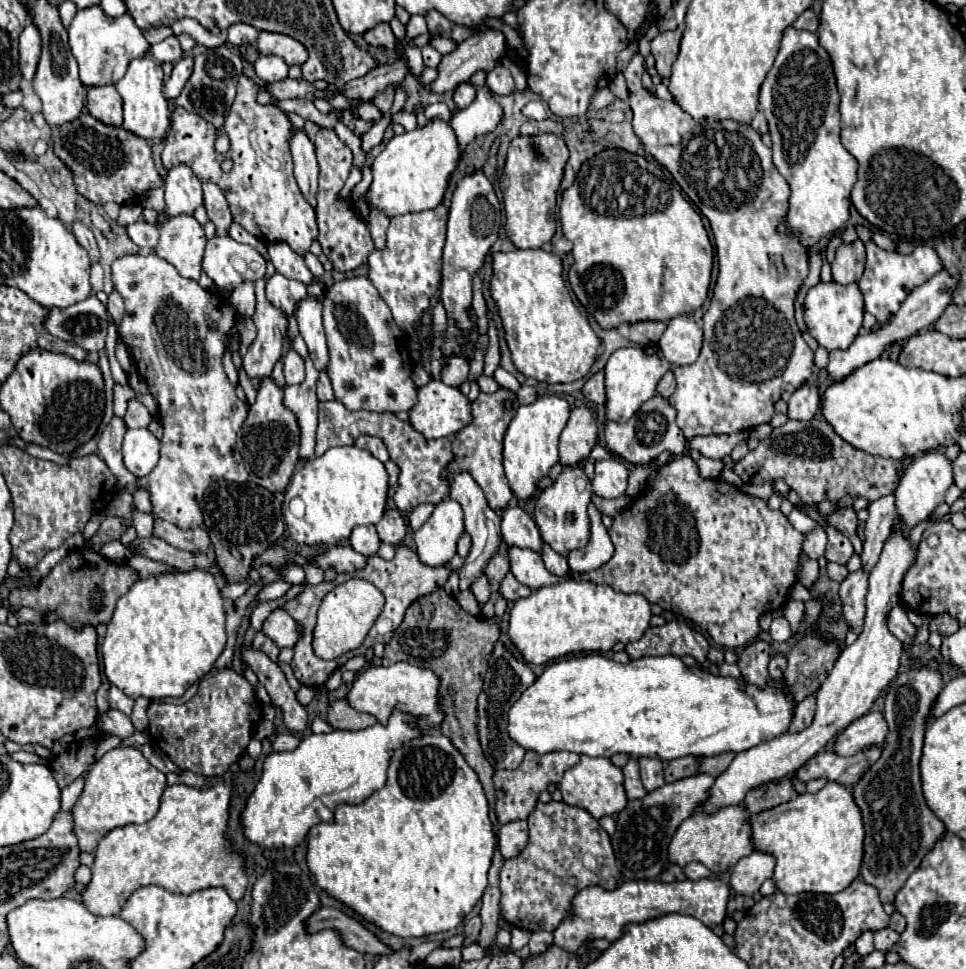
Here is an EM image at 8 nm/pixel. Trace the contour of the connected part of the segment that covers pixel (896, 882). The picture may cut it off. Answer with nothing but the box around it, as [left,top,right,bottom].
[854,668,944,902]

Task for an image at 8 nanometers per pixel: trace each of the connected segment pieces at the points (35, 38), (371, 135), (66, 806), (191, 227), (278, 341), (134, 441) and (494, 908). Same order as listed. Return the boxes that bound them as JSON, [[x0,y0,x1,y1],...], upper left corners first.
[[20,24,40,80],[364,118,390,152],[62,776,84,812],[156,216,206,280],[242,280,288,378],[122,428,160,476],[478,846,504,948]]

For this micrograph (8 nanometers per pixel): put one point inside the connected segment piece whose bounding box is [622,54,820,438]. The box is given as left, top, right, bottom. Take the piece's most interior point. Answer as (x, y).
(753, 351)

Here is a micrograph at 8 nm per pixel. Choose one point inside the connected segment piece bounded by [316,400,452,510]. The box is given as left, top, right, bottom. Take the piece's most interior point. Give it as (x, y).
(423, 465)

